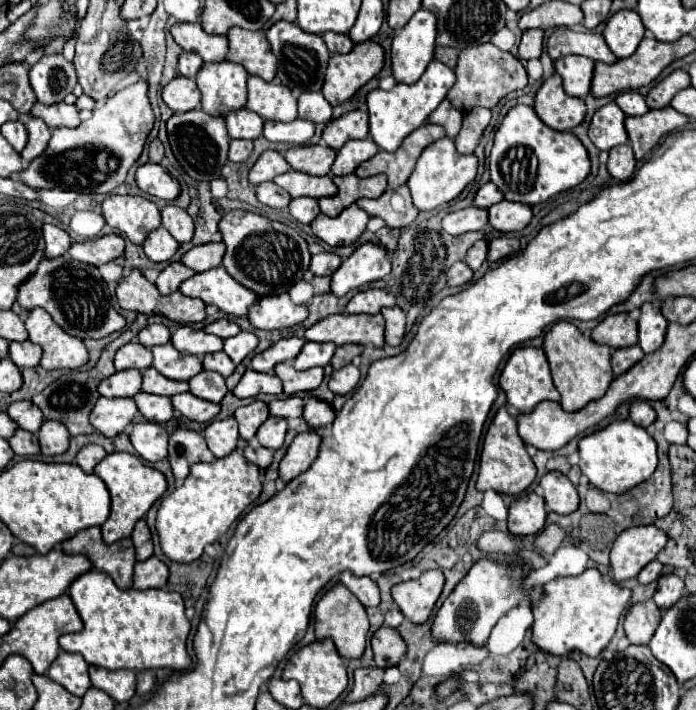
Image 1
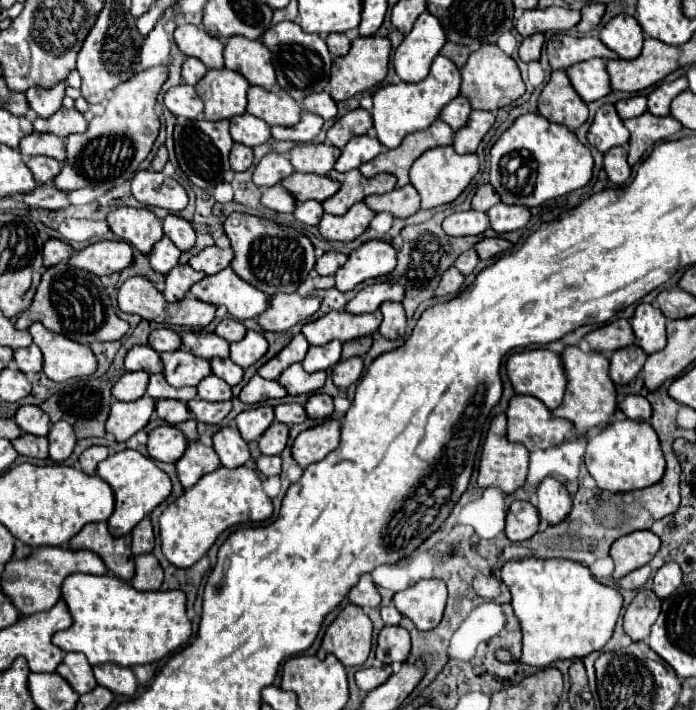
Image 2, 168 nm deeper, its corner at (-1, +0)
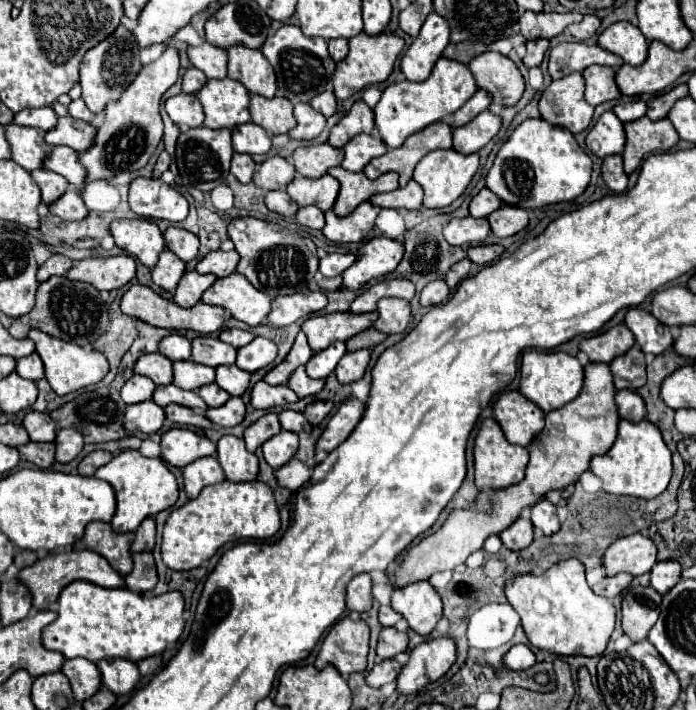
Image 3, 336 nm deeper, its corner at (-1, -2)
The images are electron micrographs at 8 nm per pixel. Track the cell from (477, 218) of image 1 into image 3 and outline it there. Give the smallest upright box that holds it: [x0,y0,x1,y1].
[444,219,490,245]

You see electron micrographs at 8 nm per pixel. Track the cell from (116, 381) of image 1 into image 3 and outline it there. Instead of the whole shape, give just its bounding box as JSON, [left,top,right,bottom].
[122,375,156,405]

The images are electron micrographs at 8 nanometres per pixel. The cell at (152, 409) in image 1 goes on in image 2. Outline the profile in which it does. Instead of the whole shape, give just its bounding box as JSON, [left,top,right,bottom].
[156,399,190,425]

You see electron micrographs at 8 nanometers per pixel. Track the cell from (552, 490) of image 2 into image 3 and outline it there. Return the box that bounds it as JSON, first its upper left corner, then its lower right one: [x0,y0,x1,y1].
[530,497,560,535]

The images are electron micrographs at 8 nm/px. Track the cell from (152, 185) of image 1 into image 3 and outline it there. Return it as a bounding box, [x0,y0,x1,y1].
[130,177,188,223]

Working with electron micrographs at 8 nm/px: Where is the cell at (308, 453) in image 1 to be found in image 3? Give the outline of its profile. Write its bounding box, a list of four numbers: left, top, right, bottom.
[316,397,366,451]

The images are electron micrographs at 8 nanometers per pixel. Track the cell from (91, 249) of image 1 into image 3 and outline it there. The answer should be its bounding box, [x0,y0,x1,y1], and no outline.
[68,255,136,291]

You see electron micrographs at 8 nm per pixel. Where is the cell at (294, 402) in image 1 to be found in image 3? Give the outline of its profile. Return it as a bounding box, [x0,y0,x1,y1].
[278,409,312,433]

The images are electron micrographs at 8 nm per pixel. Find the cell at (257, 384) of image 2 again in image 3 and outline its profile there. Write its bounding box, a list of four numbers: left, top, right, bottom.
[250,381,298,409]

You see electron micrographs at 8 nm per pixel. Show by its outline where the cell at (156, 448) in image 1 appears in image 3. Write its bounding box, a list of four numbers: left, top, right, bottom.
[162,429,216,467]

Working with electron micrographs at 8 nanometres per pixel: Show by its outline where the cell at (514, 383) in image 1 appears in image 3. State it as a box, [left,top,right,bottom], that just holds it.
[520,351,584,413]

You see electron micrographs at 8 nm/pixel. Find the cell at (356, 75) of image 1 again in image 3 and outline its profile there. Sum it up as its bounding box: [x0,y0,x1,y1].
[334,33,404,101]

